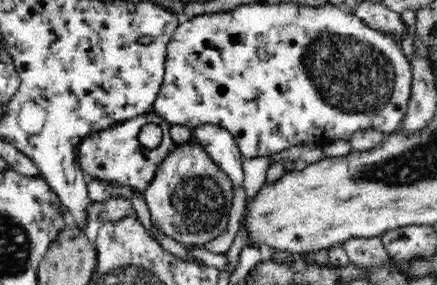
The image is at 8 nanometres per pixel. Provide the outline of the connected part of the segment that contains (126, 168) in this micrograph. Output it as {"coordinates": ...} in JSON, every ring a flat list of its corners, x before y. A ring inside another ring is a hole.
{"coordinates":[[153,111,127,121,117,121,115,125,106,129,92,130,84,134,76,148,76,160,81,170,88,172,94,179,125,182,140,190,145,190,146,184,156,173,166,152,175,144,168,135,168,128,170,124,156,116],[145,124,157,124,162,129,162,140,156,148,148,149,138,142,138,133]]}

